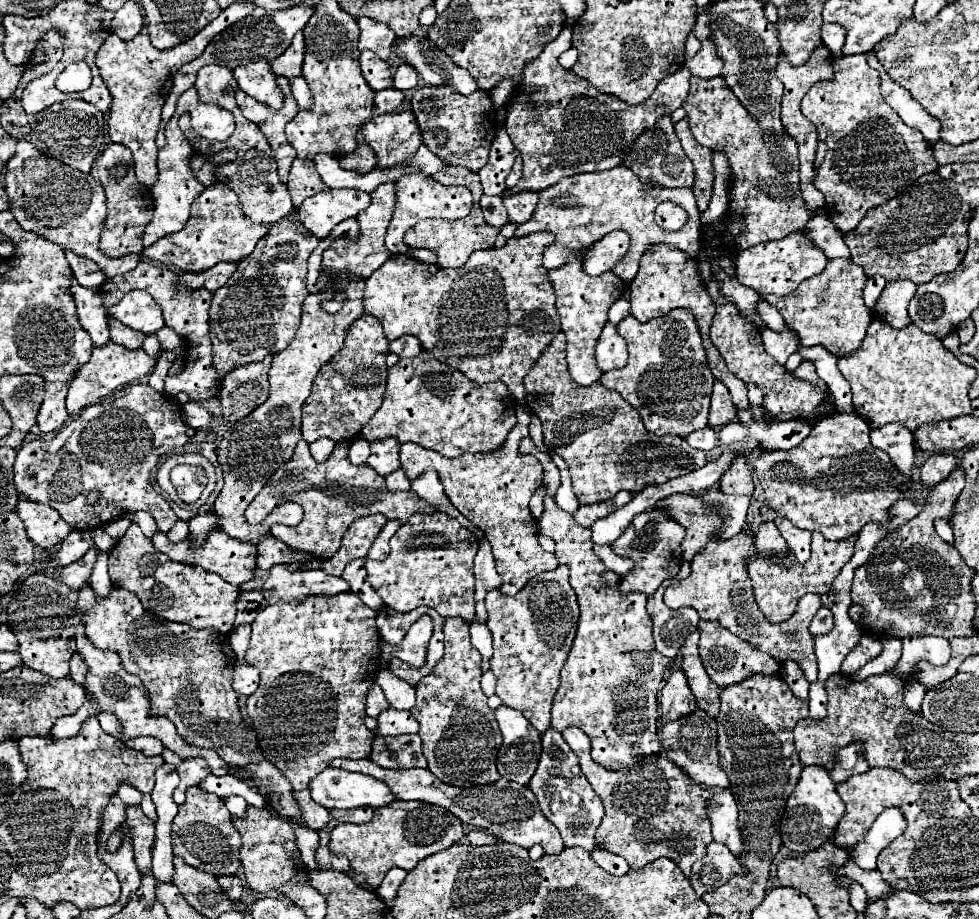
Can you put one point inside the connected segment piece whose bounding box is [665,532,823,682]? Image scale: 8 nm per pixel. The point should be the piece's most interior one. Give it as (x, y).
(719, 588)

